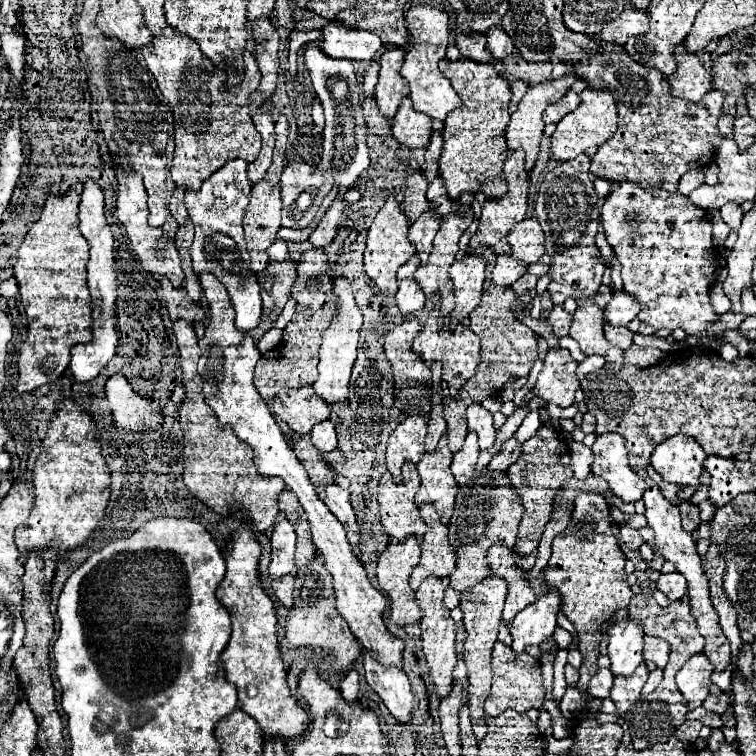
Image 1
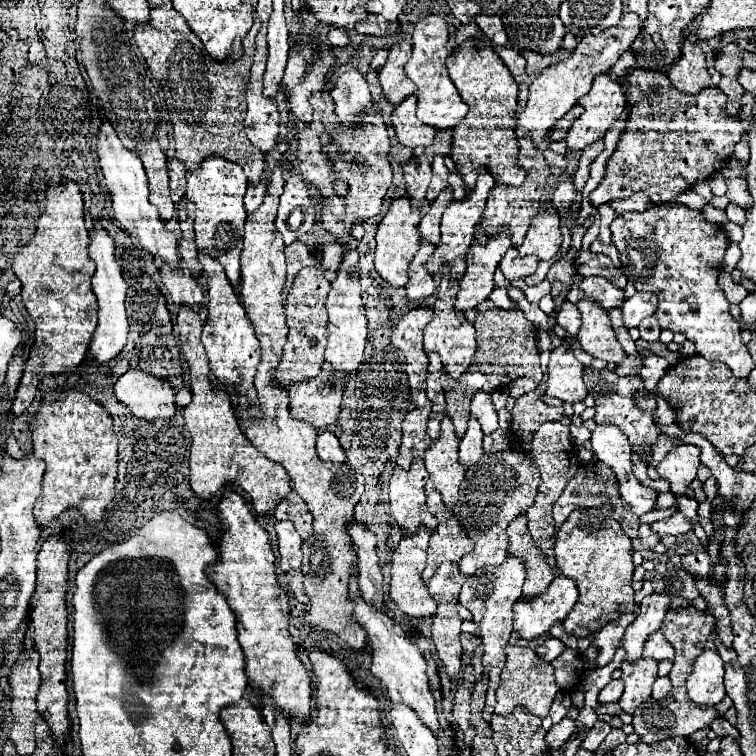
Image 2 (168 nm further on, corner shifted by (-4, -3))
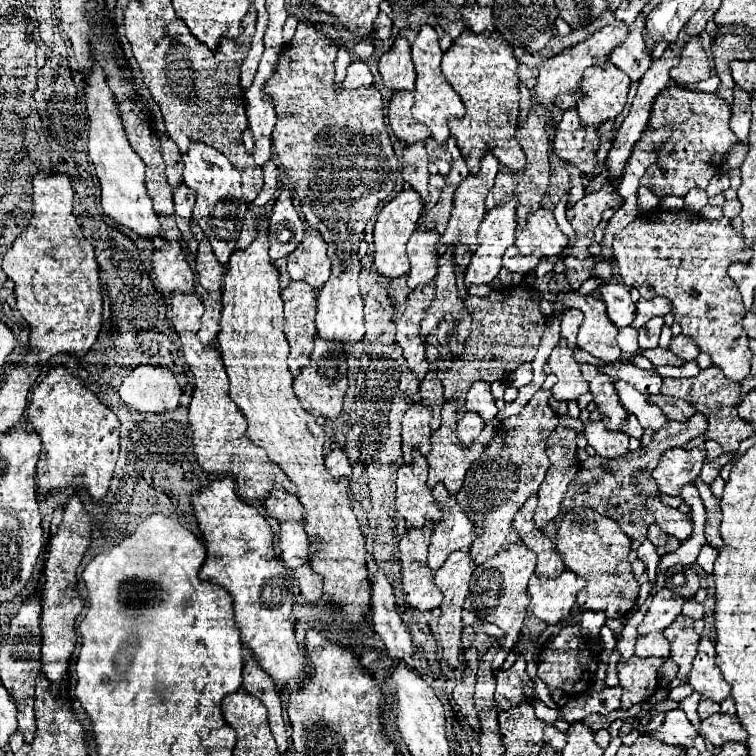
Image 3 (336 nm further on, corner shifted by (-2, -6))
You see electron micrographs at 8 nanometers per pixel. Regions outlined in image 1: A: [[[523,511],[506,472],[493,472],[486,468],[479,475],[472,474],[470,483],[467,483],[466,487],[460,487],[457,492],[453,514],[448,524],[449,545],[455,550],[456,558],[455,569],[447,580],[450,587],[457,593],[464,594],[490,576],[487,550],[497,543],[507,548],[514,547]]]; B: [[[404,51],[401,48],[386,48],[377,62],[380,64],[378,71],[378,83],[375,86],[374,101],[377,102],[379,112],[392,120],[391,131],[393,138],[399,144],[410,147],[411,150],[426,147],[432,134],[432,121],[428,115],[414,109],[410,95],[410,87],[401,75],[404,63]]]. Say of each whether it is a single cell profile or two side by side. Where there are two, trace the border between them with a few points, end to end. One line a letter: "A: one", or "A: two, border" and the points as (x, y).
A: one
B: two, border (407, 97), (400, 102), (398, 111), (392, 119)

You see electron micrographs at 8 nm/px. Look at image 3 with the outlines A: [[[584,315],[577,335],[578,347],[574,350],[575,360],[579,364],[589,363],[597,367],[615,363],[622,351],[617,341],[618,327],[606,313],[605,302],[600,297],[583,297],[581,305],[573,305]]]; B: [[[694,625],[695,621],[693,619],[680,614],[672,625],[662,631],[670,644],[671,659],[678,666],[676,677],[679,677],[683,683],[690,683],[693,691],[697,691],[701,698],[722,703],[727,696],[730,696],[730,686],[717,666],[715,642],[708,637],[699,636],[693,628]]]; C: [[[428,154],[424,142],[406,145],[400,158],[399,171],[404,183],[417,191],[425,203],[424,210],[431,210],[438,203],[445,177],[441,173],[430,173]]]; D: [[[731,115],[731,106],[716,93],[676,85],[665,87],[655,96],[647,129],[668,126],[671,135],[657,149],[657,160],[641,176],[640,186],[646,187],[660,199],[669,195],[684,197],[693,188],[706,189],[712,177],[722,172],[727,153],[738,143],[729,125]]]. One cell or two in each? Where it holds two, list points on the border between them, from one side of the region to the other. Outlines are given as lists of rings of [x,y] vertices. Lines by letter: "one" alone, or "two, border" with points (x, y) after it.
A: two, border (578, 347), (592, 355), (606, 363)
B: two, border (702, 638), (698, 641), (696, 653), (691, 662), (688, 681)
C: two, border (430, 173), (427, 180), (428, 195), (425, 203)
D: one

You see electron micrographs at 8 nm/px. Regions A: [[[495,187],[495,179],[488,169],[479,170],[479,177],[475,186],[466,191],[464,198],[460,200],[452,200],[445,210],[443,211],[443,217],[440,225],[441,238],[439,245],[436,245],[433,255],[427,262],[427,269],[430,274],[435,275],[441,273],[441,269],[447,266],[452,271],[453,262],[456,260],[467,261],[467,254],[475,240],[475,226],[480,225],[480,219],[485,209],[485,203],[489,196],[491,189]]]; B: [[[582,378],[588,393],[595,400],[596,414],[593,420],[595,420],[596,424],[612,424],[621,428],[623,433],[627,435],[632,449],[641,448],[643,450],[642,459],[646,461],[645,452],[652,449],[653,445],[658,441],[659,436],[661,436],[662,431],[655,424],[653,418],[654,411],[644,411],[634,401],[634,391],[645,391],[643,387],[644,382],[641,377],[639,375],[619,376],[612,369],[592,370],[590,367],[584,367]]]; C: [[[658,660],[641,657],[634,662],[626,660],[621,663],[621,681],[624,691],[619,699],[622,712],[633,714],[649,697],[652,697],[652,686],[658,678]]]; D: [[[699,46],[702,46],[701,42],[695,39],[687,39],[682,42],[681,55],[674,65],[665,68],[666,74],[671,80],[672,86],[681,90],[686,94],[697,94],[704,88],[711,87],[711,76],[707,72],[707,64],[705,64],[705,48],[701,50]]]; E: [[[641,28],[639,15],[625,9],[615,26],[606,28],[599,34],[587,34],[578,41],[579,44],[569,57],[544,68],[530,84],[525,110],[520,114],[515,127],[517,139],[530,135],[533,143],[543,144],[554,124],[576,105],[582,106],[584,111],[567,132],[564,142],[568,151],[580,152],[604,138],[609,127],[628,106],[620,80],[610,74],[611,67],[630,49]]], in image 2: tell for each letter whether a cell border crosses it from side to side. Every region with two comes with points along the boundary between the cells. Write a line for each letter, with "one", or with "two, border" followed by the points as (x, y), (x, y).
A: one
B: one
C: one
D: one
E: two, border (609, 73), (599, 73), (592, 80), (588, 90), (578, 100), (578, 104)

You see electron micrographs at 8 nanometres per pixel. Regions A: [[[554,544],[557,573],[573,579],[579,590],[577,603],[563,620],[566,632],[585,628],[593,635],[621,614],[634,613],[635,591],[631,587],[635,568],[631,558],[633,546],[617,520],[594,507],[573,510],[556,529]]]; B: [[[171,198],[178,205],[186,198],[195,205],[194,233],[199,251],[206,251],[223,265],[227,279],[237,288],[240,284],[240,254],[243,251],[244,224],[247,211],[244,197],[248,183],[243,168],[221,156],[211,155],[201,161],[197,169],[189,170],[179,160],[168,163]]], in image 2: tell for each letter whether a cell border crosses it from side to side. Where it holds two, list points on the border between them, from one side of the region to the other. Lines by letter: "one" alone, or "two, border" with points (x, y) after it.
A: one
B: two, border (189, 170), (185, 174), (185, 197)

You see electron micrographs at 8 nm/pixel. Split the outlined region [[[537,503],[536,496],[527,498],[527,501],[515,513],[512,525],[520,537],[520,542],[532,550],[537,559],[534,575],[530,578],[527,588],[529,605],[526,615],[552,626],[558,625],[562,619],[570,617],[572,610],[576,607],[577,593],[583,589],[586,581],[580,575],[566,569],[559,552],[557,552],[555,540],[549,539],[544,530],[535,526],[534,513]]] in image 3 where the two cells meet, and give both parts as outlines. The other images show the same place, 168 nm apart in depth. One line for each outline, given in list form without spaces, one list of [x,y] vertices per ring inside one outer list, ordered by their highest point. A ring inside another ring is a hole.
[[[531,496],[515,513],[513,528],[520,537],[520,542],[535,553],[537,563],[534,575],[536,577],[554,578],[566,571],[563,560],[556,549],[555,540],[549,539],[544,530],[538,529],[534,522],[534,513],[538,498]]]
[[[569,569],[554,578],[533,575],[527,588],[529,605],[526,615],[548,626],[560,624],[575,609],[577,593],[583,589],[585,582],[583,577]]]

